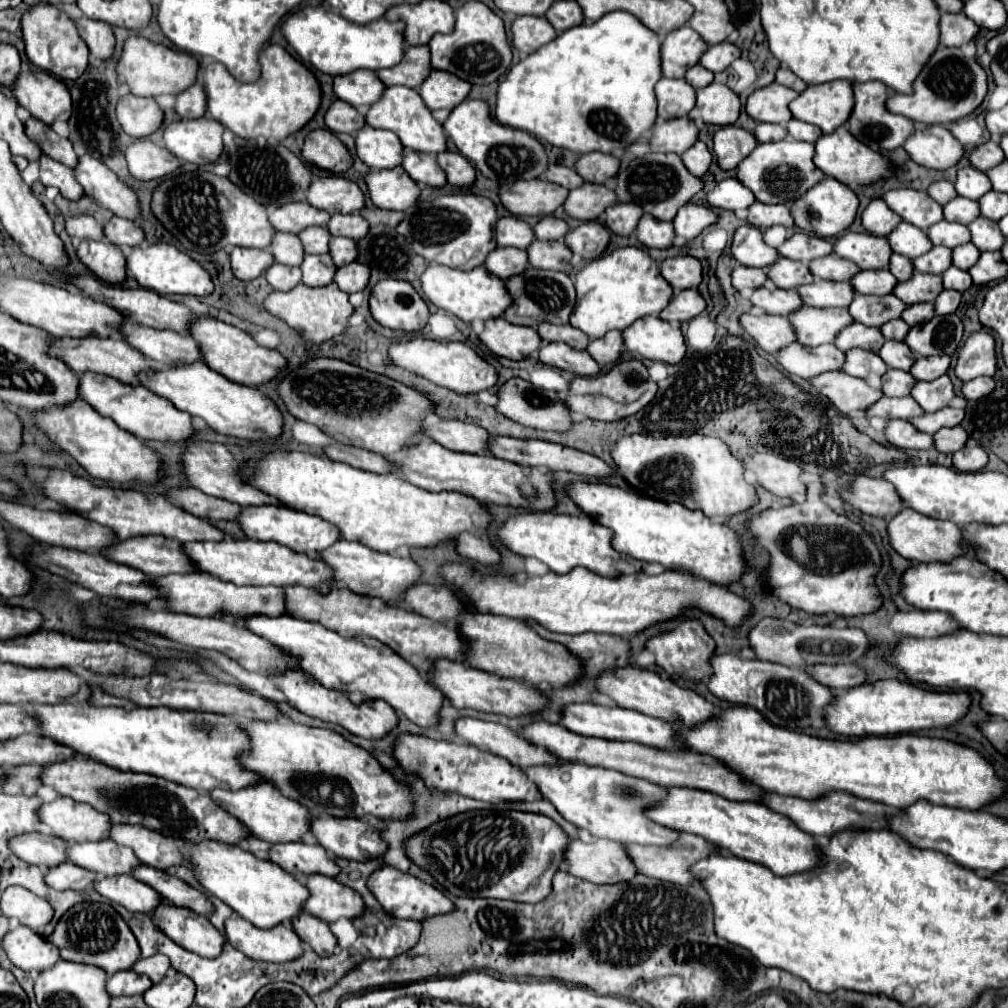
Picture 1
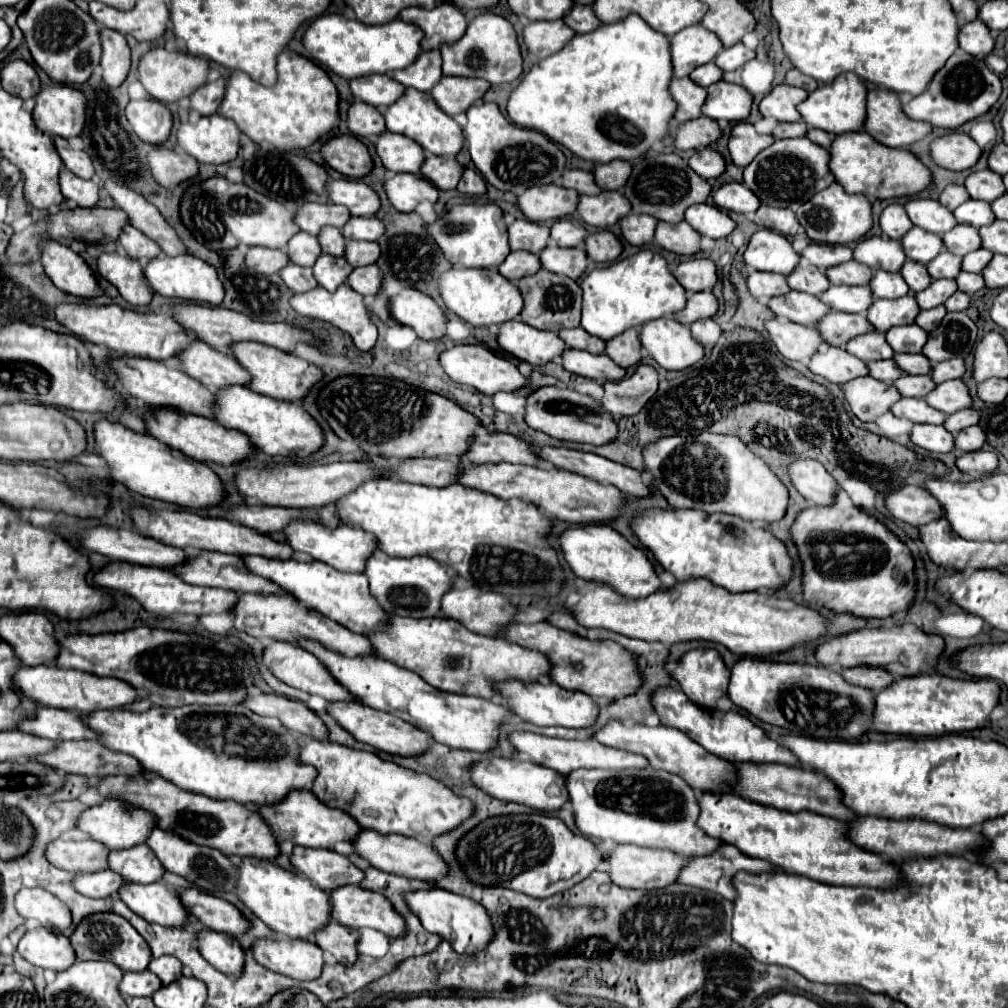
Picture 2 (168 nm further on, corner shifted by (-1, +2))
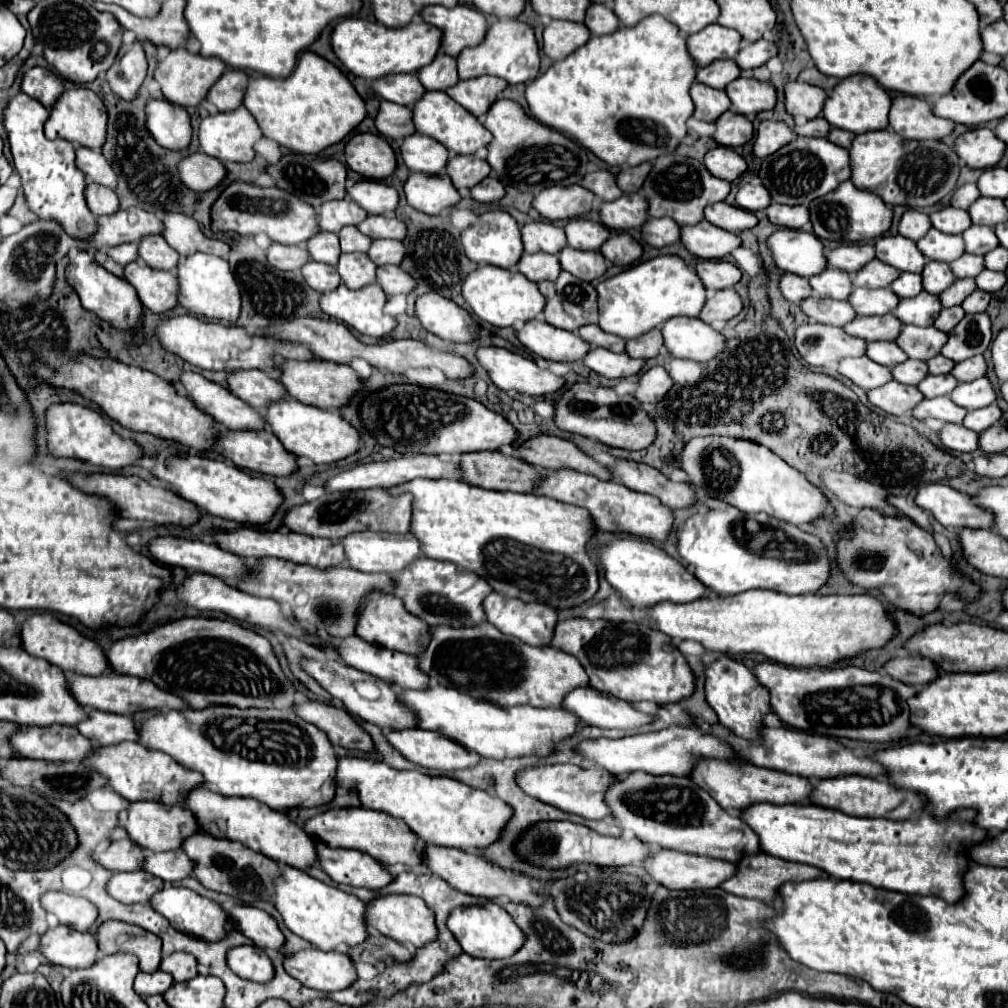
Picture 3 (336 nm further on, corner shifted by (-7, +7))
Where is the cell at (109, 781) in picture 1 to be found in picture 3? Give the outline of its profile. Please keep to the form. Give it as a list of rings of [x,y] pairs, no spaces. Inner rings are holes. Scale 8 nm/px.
[[[202,787],[186,795],[184,807],[188,807],[196,815],[200,829],[204,833],[212,833],[214,837],[226,837],[230,841],[240,841],[252,851],[258,851],[282,865],[290,865],[294,869],[304,871],[318,861],[316,839],[308,835],[304,827],[290,821],[284,813],[274,811],[264,803],[258,803],[254,799],[242,799],[242,797],[224,797]]]

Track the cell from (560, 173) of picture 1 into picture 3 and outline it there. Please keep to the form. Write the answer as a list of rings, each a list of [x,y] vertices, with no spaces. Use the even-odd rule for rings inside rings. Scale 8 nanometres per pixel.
[[[604,169],[596,173],[588,173],[580,185],[590,189],[600,201],[614,201],[622,195],[622,189],[616,185],[616,177]]]

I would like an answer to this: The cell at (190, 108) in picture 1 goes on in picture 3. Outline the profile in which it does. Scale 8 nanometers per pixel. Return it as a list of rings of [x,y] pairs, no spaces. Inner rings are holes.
[[[228,69],[214,83],[206,101],[216,105],[218,111],[232,111],[232,109],[242,105],[246,87],[248,87],[248,75],[240,69]]]

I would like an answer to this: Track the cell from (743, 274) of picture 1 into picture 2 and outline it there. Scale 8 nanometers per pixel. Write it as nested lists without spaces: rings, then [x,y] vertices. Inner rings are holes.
[[[752,270],[746,276],[746,284],[748,284],[748,290],[754,298],[772,298],[772,296],[786,294],[790,290],[784,276],[774,274],[774,272]]]

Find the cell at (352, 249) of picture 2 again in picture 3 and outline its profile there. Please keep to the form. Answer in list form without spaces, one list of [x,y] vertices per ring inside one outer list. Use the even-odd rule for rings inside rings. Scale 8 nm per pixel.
[[[376,239],[368,251],[368,257],[376,265],[400,265],[402,259],[406,257],[406,249],[402,241],[386,241],[386,239]]]

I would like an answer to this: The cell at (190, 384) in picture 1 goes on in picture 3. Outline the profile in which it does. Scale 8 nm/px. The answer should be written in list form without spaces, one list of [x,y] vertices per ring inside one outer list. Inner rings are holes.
[[[280,399],[264,411],[264,417],[274,435],[296,457],[308,457],[314,463],[336,463],[358,453],[360,449],[358,431],[338,411],[318,409],[296,399]]]

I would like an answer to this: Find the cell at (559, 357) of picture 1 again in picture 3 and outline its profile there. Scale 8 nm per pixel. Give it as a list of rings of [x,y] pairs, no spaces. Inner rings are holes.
[[[592,349],[582,361],[586,367],[590,367],[592,371],[596,371],[608,379],[636,375],[644,365],[642,359],[632,359],[626,353],[614,353],[614,351],[606,351],[606,349]]]

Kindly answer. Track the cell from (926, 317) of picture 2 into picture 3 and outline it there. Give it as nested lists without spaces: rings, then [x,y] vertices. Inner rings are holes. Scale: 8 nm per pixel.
[[[962,307],[942,309],[942,313],[938,315],[938,319],[936,319],[934,327],[936,327],[936,329],[940,329],[940,331],[944,331],[944,333],[950,333],[950,331],[960,323],[960,319],[962,319],[964,315],[966,315],[966,313],[964,313],[964,309],[962,309]]]

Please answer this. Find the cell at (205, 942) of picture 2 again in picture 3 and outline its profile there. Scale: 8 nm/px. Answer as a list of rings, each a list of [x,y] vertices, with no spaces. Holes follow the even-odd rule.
[[[240,945],[230,949],[228,963],[230,969],[242,979],[256,983],[268,983],[274,979],[274,967],[270,957],[262,949],[256,949],[252,945]]]

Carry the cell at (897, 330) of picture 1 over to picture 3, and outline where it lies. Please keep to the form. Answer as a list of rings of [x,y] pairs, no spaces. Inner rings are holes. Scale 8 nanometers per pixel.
[[[904,325],[902,333],[898,335],[896,343],[910,359],[928,361],[940,355],[942,347],[946,345],[948,335],[938,331],[936,327],[918,327],[918,325]]]

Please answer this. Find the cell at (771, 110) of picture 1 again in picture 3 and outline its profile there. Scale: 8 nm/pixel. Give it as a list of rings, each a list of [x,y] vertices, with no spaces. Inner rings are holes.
[[[792,81],[786,85],[786,111],[794,117],[802,115],[806,119],[814,119],[822,113],[826,97],[826,91],[816,85]]]

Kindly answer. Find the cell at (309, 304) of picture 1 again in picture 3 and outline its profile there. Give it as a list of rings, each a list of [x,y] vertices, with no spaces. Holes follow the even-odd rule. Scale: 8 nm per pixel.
[[[372,283],[370,287],[362,287],[362,289],[348,289],[346,285],[340,285],[338,289],[324,293],[320,299],[322,311],[328,313],[330,317],[338,319],[340,323],[356,329],[362,335],[370,335],[370,337],[384,337],[388,335],[394,327],[396,327],[396,319],[388,313],[384,313],[384,305],[386,305],[386,293],[382,291],[382,287],[378,283]]]

